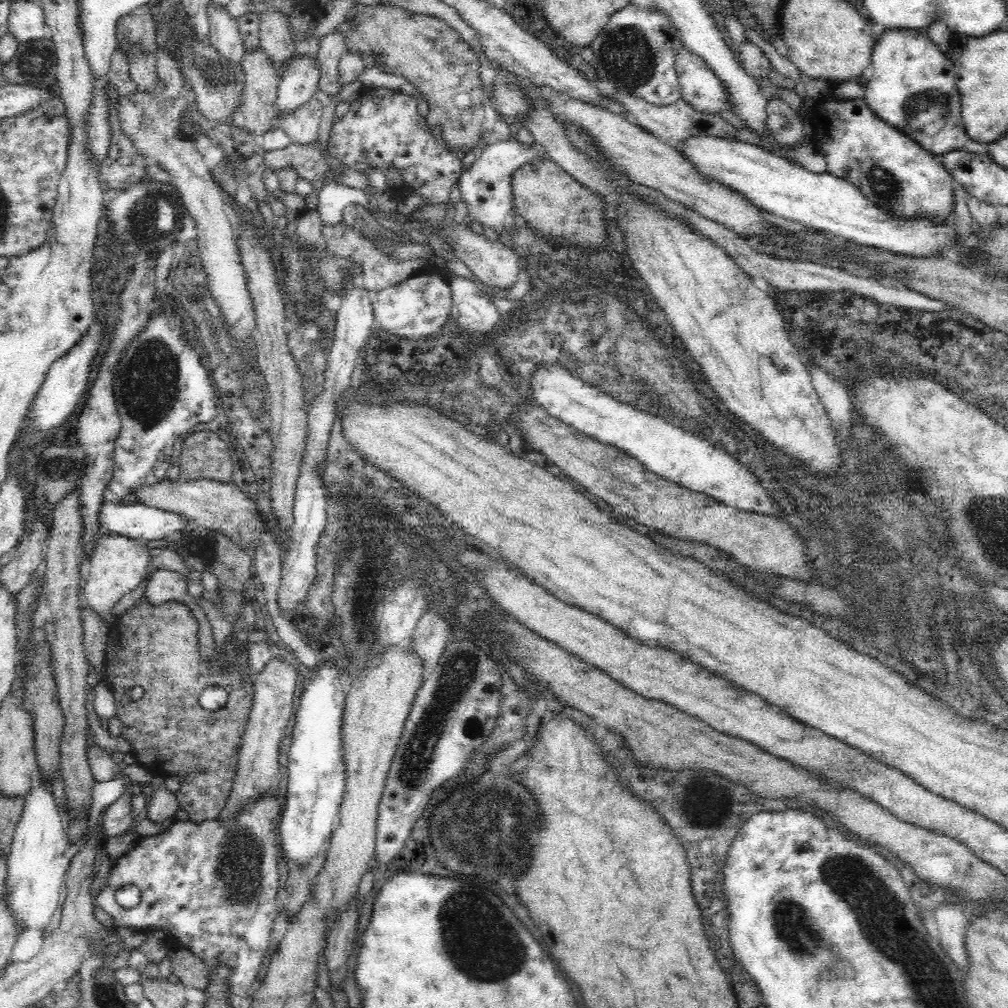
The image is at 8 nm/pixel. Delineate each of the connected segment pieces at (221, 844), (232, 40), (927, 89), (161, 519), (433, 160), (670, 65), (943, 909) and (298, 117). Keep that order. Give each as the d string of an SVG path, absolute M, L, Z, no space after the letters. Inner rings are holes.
M275 794L264 795L259 801L252 802L248 810L242 811L235 819L220 823L218 818L211 821L194 823L176 820L163 834L142 838L126 854L118 857L109 870L108 877L101 884L95 900L106 914L114 919L114 926L132 928L160 928L174 938L174 946L186 946L196 956L204 960L206 966L214 966L220 958L232 971L230 978L231 994L248 998L252 984L259 977L262 958L269 951L266 928L250 928L252 916L256 912L279 910L275 898L278 892L278 827L280 802ZM135 884L140 888L142 901L136 908L124 910L116 904L114 894L120 886Z
M211 1L206 6L210 28L209 43L220 53L221 58L225 58L232 65L241 66L246 47L239 34L237 19L225 10L225 6Z
M886 29L875 39L869 67L869 81L865 86L865 99L878 118L909 136L934 156L962 149L969 141L961 119L960 94L957 90L953 64L934 44L924 30Z
M107 494L103 496L102 507L96 519L98 519L98 530L101 535L114 533L115 535L124 535L136 541L164 539L166 536L174 534L174 532L187 530L188 527L193 526L190 519L189 525L184 527L180 515L176 513L169 513L160 509L148 507L135 501L119 503Z
M390 88L370 90L352 101L349 110L332 123L327 150L358 172L366 170L362 160L362 150L366 150L368 160L380 170L386 172L386 166L394 166L402 174L404 192L400 194L416 192L434 204L442 204L450 198L452 185L459 180L464 166L461 154L451 152L440 136L432 135L430 126L418 113L418 106L413 96Z
M630 2L612 14L608 25L589 47L595 53L592 64L601 84L615 91L632 92L649 104L668 106L681 99L675 58L681 40L675 36L672 21L656 6L638 6Z
M960 904L940 906L934 912L933 919L938 924L942 936L942 948L946 950L948 958L956 962L956 966L964 966L964 946L960 946L960 934L966 932L966 916Z
M316 98L300 105L294 112L275 115L274 125L280 127L286 135L298 144L312 144L318 138L318 126L322 116L322 106Z

